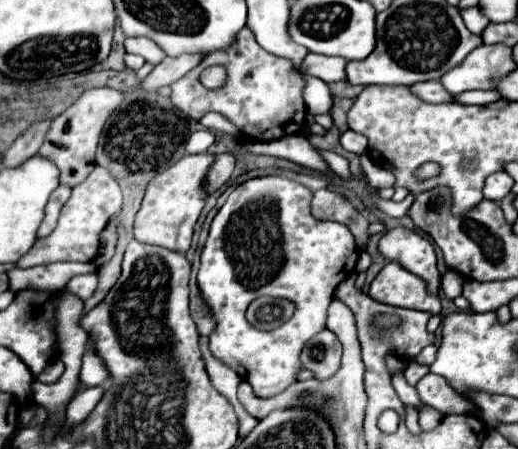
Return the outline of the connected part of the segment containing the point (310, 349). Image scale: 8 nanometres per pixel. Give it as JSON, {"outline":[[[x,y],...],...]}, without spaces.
{"outline":[[[323,329],[307,341],[301,353],[301,363],[305,369],[315,373],[315,379],[327,379],[339,369],[341,345],[335,333]]]}

